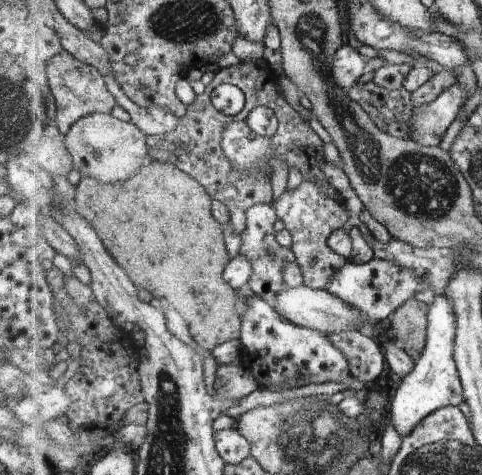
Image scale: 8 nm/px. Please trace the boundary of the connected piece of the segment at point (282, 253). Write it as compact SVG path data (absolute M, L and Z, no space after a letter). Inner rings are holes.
M263 203L251 207L246 212L247 224L245 230L241 233L241 247L239 254L250 258L254 273L248 282L261 299L266 300L272 307L276 306L276 298L286 291L289 286L286 285L284 270L288 263L298 262L296 254L291 245L284 247L276 237L275 222L279 218L276 208L269 203Z

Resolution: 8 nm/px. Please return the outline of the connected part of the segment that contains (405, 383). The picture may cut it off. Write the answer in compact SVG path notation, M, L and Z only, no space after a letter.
M436 292L435 302L430 306L428 317L428 337L424 352L415 361L413 372L402 378L401 384L396 386L395 394L389 401L390 422L395 425L403 438L408 437L413 429L432 412L449 405L459 406L466 400L454 357L457 316L447 292Z

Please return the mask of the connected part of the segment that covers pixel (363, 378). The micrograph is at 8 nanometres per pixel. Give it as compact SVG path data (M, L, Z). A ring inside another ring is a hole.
M359 331L331 333L327 336L345 355L353 379L369 384L383 374L386 354L378 338L367 336Z

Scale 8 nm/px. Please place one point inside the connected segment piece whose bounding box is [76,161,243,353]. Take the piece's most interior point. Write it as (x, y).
(144, 215)

